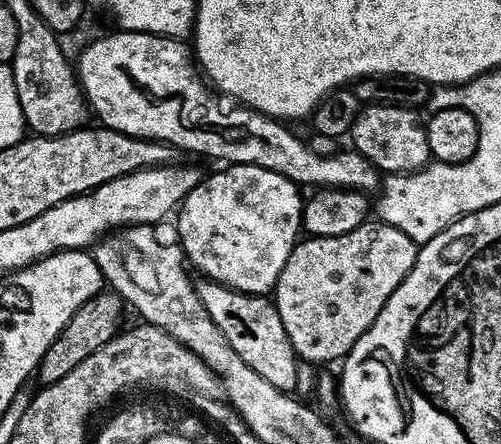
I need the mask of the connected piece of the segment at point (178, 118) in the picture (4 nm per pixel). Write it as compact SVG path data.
M115 30L112 36L103 36L95 40L77 60L77 79L92 113L99 115L98 123L112 128L121 134L136 136L142 140L160 140L176 150L184 148L187 152L196 152L199 156L212 156L228 165L253 164L263 169L273 170L286 176L295 184L306 184L317 188L335 187L357 189L372 193L378 189L381 176L378 169L352 148L338 150L333 156L319 156L308 143L293 134L286 123L256 112L245 104L219 95L216 89L205 79L202 71L193 59L190 47L183 45L182 39L174 36L158 36L152 32L125 32Z

